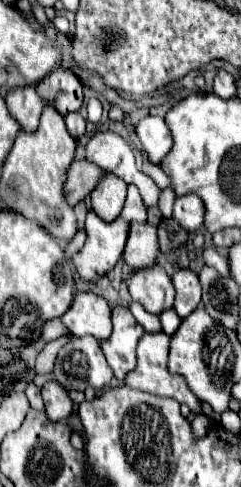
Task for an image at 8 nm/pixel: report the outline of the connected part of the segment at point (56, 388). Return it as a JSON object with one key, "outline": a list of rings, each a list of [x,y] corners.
{"outline":[[[55,381],[45,383],[41,391],[47,417],[51,417],[53,421],[65,421],[73,411],[73,401],[69,399],[69,393]]]}

